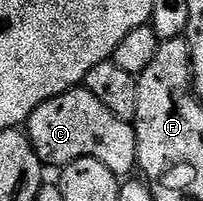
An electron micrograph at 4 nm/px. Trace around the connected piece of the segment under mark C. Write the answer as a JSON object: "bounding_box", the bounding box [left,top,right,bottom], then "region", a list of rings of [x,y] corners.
{"bounding_box":[24,86,138,178],"region":[[[84,86],[69,88],[64,94],[36,106],[24,131],[43,165],[50,167],[51,164],[55,170],[80,158],[96,158],[96,162],[104,162],[104,166],[120,178],[129,177],[138,167],[133,123],[116,118],[116,114],[112,114],[112,110]]]}

